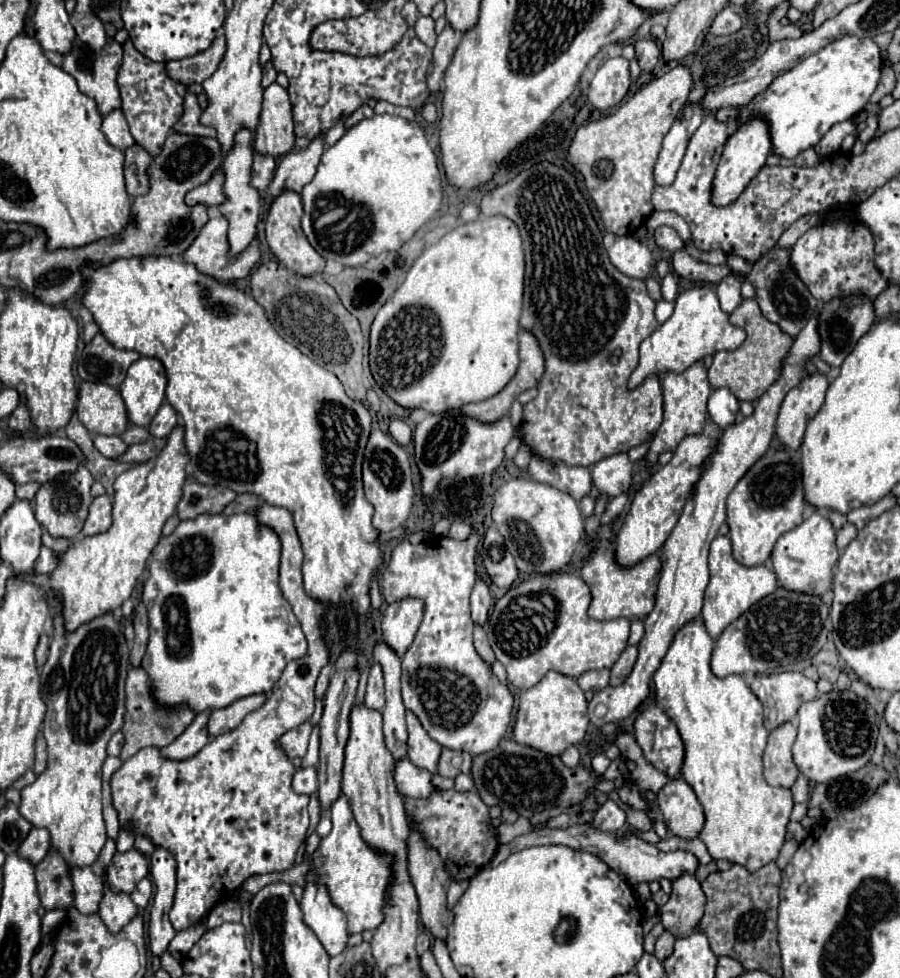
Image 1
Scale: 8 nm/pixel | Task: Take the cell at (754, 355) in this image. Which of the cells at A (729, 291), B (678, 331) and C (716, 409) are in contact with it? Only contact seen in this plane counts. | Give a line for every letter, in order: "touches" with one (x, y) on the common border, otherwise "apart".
A: touches (737, 307)
B: touches (741, 343)
C: touches (729, 390)

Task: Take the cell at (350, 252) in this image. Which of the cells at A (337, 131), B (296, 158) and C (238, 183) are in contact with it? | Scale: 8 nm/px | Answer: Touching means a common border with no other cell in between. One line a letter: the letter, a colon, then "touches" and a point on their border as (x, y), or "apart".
A: touches (337, 141)
B: touches (315, 171)
C: apart

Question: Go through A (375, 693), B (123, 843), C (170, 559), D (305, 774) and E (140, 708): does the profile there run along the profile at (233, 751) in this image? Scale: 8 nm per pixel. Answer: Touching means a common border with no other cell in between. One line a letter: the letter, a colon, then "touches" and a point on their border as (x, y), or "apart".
A: apart
B: touches (129, 830)
C: touches (285, 598)
D: touches (294, 789)
E: touches (141, 749)

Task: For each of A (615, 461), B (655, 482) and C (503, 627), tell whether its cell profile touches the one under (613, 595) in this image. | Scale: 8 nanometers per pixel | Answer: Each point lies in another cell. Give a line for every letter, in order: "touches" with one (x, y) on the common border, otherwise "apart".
A: touches (603, 494)
B: touches (634, 564)
C: touches (590, 602)

